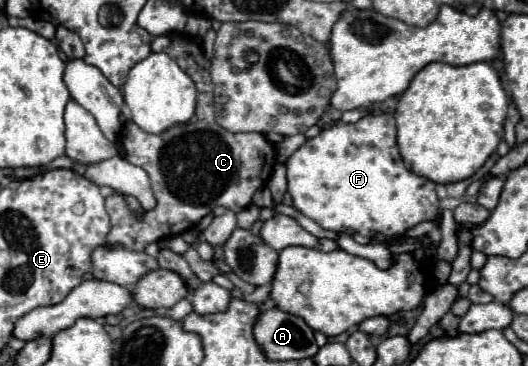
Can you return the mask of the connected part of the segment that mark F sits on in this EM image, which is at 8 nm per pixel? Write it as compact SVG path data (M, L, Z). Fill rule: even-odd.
M391 113L365 115L357 123L337 123L329 129L323 129L317 137L307 139L285 163L287 167L287 185L293 205L303 215L317 221L323 229L331 231L349 231L373 237L381 233L383 237L395 237L405 233L423 221L435 221L439 215L439 197L435 193L435 183L423 179L403 165L395 143L395 117Z

